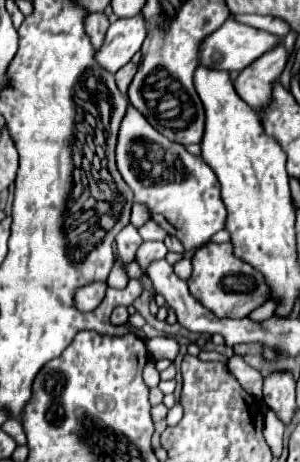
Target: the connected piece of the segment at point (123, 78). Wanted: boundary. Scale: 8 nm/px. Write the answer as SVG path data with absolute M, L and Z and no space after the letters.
M129 62L129 64L125 64L125 66L115 74L115 82L117 82L117 88L121 90L121 94L127 94L127 88L129 88L135 72L137 72L137 64Z

